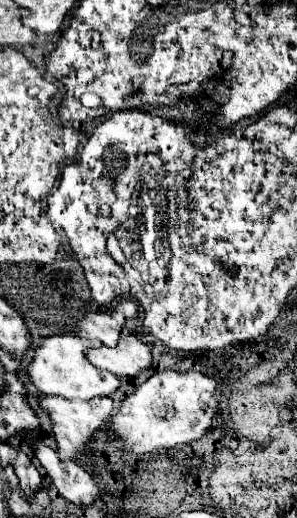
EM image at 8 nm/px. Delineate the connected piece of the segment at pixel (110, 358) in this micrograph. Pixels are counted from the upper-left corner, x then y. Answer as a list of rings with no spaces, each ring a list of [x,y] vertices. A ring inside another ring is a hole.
[[[121,334],[117,346],[89,350],[89,362],[115,376],[137,376],[151,366],[151,350],[133,334]]]

